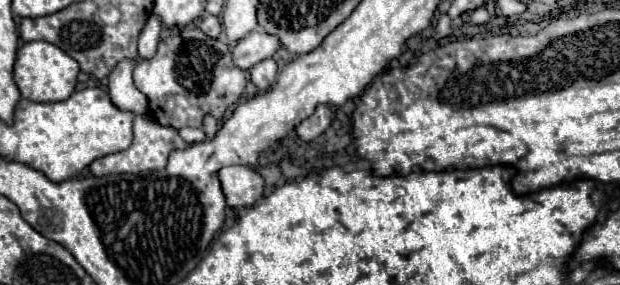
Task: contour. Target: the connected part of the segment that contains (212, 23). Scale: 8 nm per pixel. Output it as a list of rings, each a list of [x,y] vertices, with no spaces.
[[[205,16],[203,22],[201,22],[201,28],[203,28],[203,32],[207,32],[211,38],[217,38],[217,36],[221,34],[221,30],[223,30],[223,26],[221,26],[221,22],[219,22],[217,16]]]

